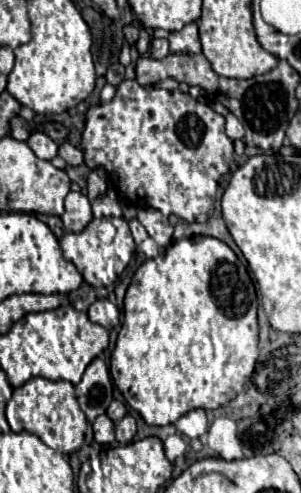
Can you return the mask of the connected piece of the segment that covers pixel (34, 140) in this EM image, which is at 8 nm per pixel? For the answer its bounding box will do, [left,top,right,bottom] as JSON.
[26,131,58,161]

